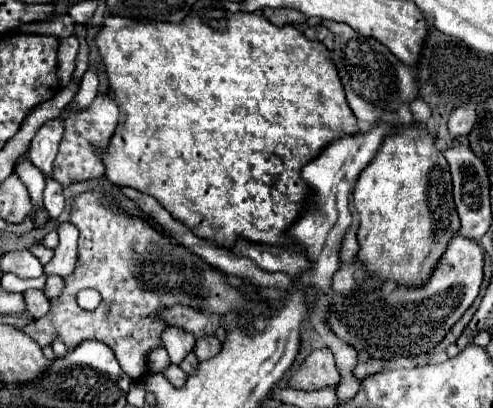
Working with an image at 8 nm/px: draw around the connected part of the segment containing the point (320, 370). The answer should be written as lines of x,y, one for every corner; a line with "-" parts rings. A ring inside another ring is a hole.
329,348
313,350
309,358
301,364
301,368
289,380
289,386
295,390
323,390
323,388
337,388
341,382
341,372
335,364
333,352

